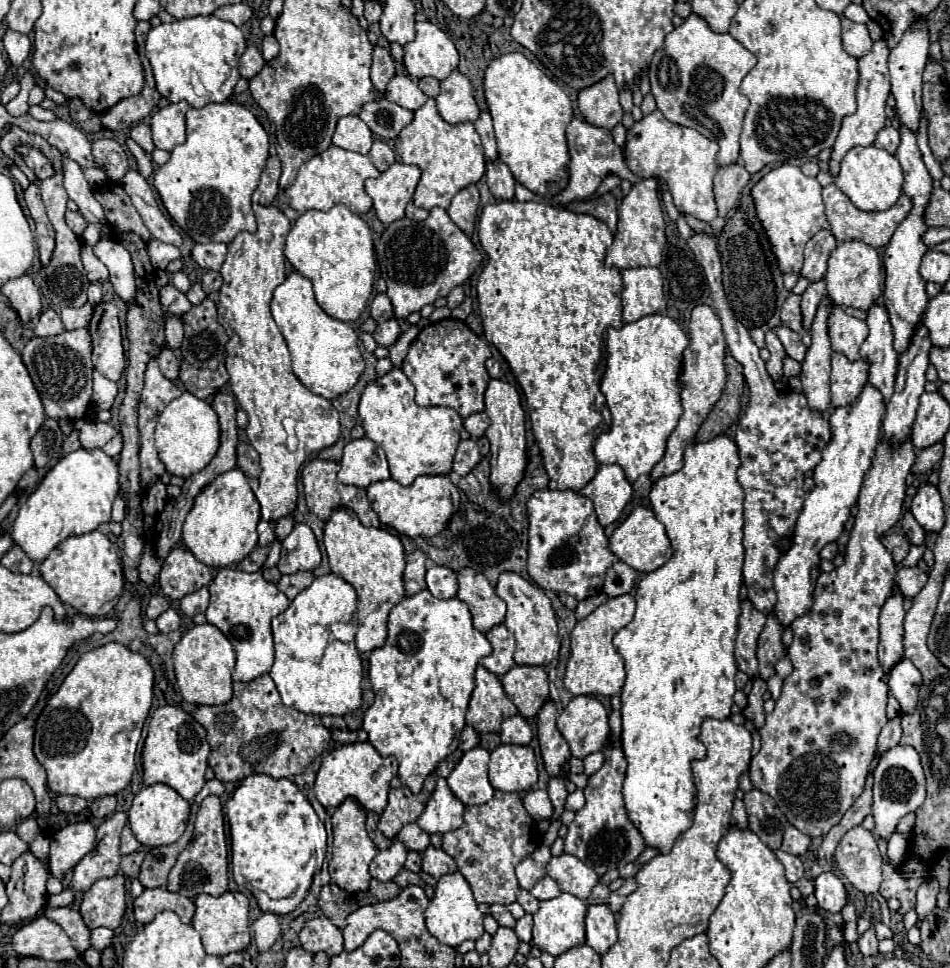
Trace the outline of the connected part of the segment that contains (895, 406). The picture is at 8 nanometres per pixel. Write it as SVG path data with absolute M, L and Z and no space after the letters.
M923 322L915 328L915 334L911 338L911 344L907 346L907 350L901 354L899 358L899 372L897 372L897 384L895 384L895 394L891 398L891 402L887 404L887 414L883 418L883 438L885 440L893 440L893 442L901 442L909 436L913 420L915 420L915 410L919 406L919 396L923 394L923 386L925 386L925 370L929 366L929 350L931 350L931 338L929 338L929 330L927 326L923 326Z

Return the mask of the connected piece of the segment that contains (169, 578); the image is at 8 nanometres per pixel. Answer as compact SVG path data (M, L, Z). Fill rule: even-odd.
M173 548L171 554L165 558L159 584L167 598L181 600L183 596L207 586L211 582L209 568L199 562L189 550Z

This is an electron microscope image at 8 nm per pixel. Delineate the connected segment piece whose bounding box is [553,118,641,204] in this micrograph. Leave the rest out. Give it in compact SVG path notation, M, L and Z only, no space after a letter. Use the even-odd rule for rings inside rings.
M573 118L571 124L567 126L567 144L569 144L569 156L571 156L569 164L567 164L569 180L567 180L567 186L559 194L553 196L553 200L559 202L559 204L569 204L573 200L585 200L585 198L593 196L595 190L597 190L597 186L601 184L601 180L607 174L617 174L617 176L621 176L621 178L625 178L625 180L629 180L633 184L641 180L623 162L621 150L615 146L609 130L603 130L603 128L591 126L585 120Z

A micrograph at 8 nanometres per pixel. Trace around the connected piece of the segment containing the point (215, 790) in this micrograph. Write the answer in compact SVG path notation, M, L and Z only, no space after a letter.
M213 778L213 780L209 780L209 782L203 786L203 790L195 796L195 802L199 804L199 802L203 802L207 796L211 796L211 794L215 794L215 796L223 796L223 792L225 792L225 786L223 786L217 778Z

